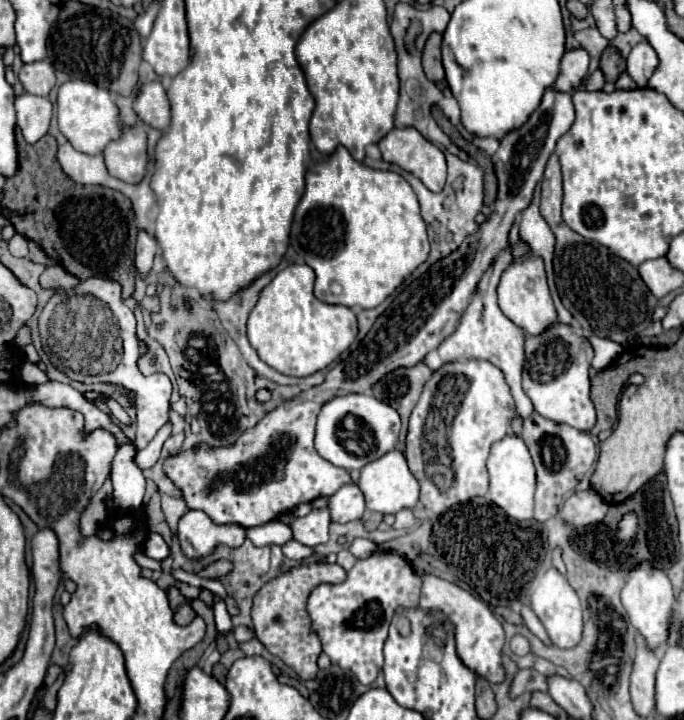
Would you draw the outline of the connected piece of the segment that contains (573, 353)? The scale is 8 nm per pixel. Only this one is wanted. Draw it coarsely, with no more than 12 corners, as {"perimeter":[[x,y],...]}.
{"perimeter":[[572,326],[526,336],[522,386],[534,410],[596,424],[592,348]]}

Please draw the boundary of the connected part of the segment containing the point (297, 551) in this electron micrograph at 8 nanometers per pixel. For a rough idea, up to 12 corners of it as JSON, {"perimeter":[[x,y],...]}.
{"perimeter":[[290,540],[282,546],[286,558],[308,560],[314,548]]}

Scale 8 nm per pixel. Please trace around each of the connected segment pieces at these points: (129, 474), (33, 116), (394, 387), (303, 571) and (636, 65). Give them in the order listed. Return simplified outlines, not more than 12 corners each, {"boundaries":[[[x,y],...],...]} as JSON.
{"boundaries":[[[122,444],[112,462],[114,508],[142,506],[146,478],[136,448]],[[24,92],[16,98],[18,126],[34,144],[48,132],[52,102]],[[424,362],[396,368],[372,386],[376,400],[408,416],[432,370]],[[310,558],[254,596],[256,638],[316,676],[322,650],[306,616],[318,584],[342,584],[342,566]],[[636,44],[628,56],[628,74],[648,86],[658,66],[650,44]]]}

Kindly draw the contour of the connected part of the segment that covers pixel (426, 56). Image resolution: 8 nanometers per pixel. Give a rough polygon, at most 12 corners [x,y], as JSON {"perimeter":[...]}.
{"perimeter":[[432,32],[422,54],[428,80],[444,78],[440,60],[442,34]]}

